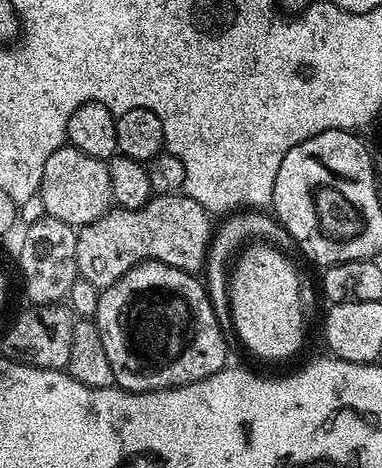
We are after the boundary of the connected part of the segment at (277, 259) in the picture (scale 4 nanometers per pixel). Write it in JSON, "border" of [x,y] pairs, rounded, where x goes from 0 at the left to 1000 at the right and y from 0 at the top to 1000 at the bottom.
{"border":[[[675,515],[662,524],[647,526],[641,534],[613,556],[602,583],[599,630],[605,686],[613,688],[615,712],[623,716],[631,739],[647,741],[665,759],[678,759],[686,767],[749,767],[757,759],[770,759],[791,741],[791,622],[780,615],[780,588],[770,581],[770,571],[757,562],[751,547],[730,530],[699,524],[694,517]]]}

